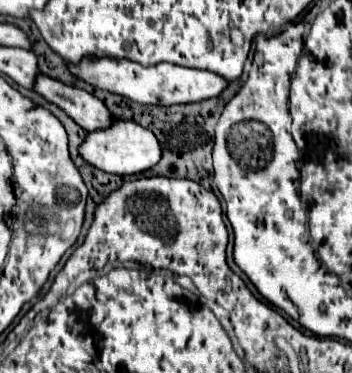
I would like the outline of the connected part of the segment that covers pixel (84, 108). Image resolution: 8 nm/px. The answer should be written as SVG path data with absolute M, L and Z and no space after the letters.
M40 74L36 78L34 90L38 94L42 94L46 100L60 106L86 132L102 130L108 124L112 126L112 122L116 120L102 100L88 94L86 90L80 90L76 86L68 86L68 84L60 82L60 80L54 80L50 76Z

